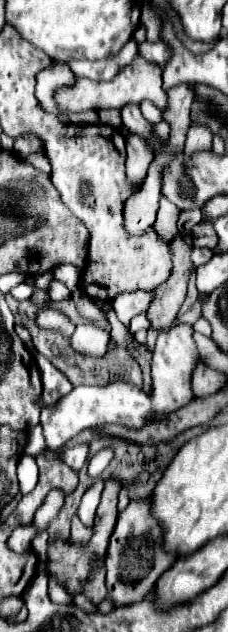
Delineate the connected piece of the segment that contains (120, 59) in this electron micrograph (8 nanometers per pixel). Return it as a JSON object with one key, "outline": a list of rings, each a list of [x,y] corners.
{"outline":[[[129,39],[127,47],[123,47],[115,55],[109,55],[109,59],[99,59],[99,61],[67,61],[65,65],[71,69],[71,73],[75,77],[87,77],[87,79],[95,81],[109,81],[125,65],[129,65],[135,55],[137,55],[137,41]]]}

